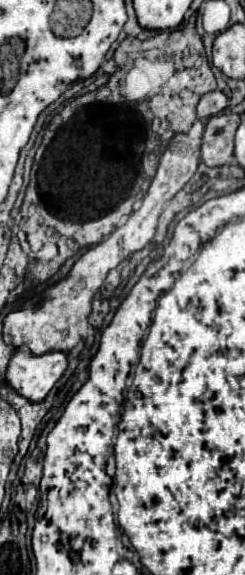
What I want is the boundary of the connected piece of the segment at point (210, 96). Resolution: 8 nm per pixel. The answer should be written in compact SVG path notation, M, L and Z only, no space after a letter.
M210 91L202 95L202 99L198 101L198 117L208 119L212 115L222 113L226 107L228 107L228 97L222 91Z

